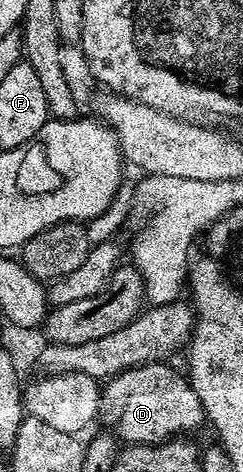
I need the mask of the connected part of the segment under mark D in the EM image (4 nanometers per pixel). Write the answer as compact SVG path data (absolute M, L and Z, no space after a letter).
M169 362L141 364L112 377L101 388L97 415L100 423L117 428L116 435L122 441L134 444L160 444L174 434L189 434L185 432L193 432L206 423L199 394L189 384L188 375L176 372Z

